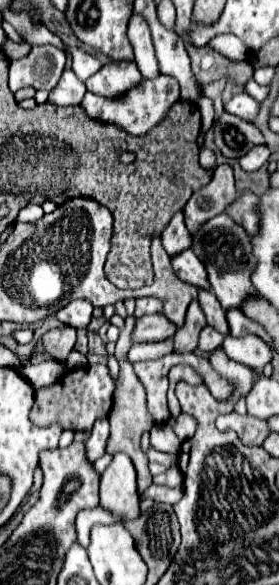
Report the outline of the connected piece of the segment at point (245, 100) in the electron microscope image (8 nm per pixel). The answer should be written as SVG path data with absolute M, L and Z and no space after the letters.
M241 92L237 94L235 98L231 98L227 104L225 104L225 110L229 110L231 114L237 114L239 118L243 120L255 120L257 114L259 114L259 102L255 98L251 98L247 92Z

